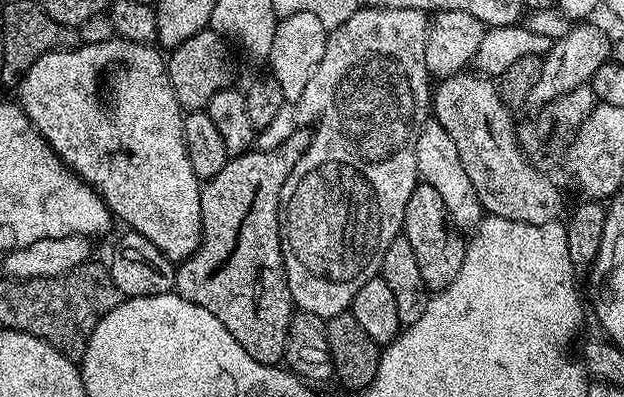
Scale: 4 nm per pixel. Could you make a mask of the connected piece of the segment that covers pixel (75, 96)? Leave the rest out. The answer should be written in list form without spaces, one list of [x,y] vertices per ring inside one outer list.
[[[112,39],[101,43],[80,43],[73,49],[55,49],[52,53],[41,55],[41,59],[37,59],[37,63],[33,63],[33,67],[29,67],[29,71],[23,76],[23,81],[18,87],[17,96],[19,96],[17,98],[19,108],[25,111],[25,115],[35,126],[36,131],[47,140],[47,144],[59,156],[59,160],[68,169],[72,169],[81,180],[86,181],[92,189],[99,192],[99,196],[103,198],[107,208],[118,220],[120,217],[127,224],[126,228],[130,232],[145,235],[145,239],[149,239],[149,243],[153,243],[153,247],[157,247],[169,260],[176,263],[184,261],[186,257],[193,255],[193,251],[197,251],[203,234],[201,179],[193,171],[193,163],[189,163],[189,155],[185,147],[183,138],[185,110],[177,103],[173,83],[169,83],[164,54],[154,44],[142,45],[132,41]]]

